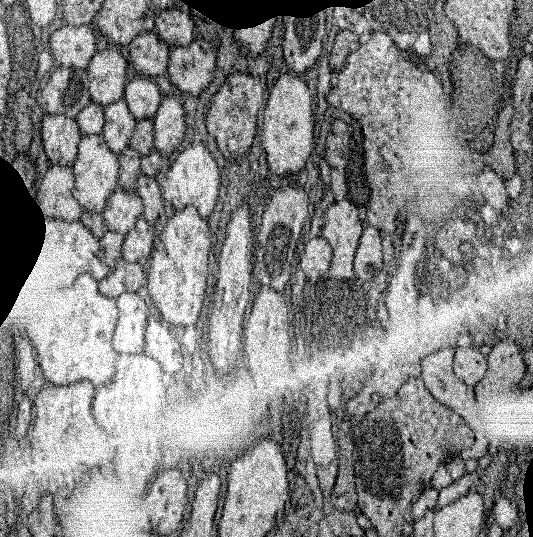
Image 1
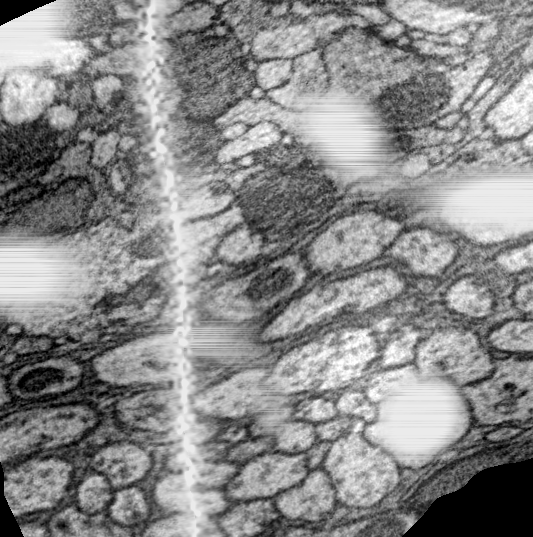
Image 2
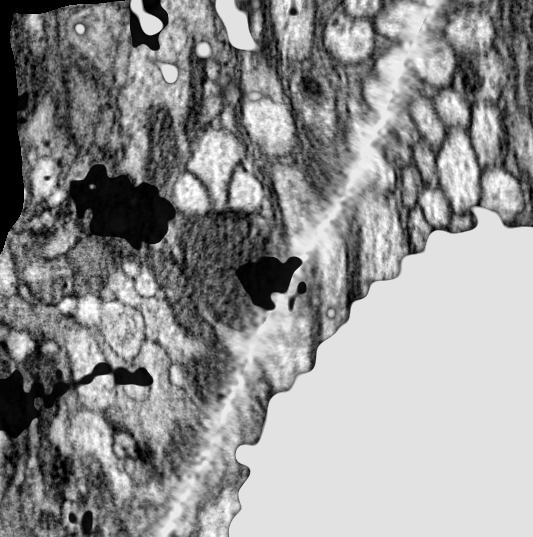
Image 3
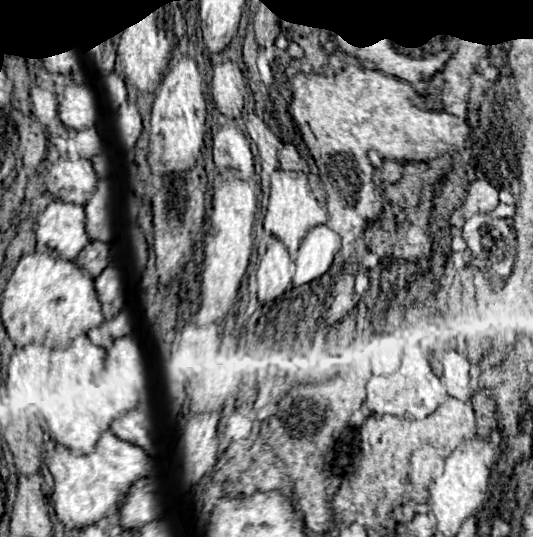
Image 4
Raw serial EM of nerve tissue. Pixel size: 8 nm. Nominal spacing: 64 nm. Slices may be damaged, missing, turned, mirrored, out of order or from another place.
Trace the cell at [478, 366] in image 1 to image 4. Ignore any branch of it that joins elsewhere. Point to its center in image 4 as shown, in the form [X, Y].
[457, 377]

